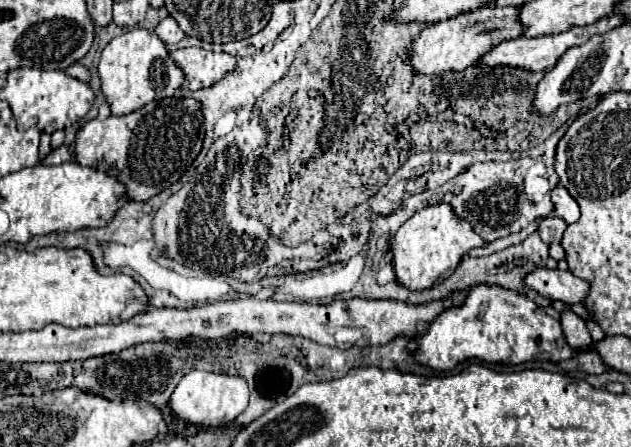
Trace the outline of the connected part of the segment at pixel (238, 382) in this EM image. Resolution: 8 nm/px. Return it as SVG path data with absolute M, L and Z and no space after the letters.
M191 370L177 384L169 400L169 406L185 422L203 424L203 426L223 426L233 422L247 408L247 402L249 402L249 388L241 376Z

